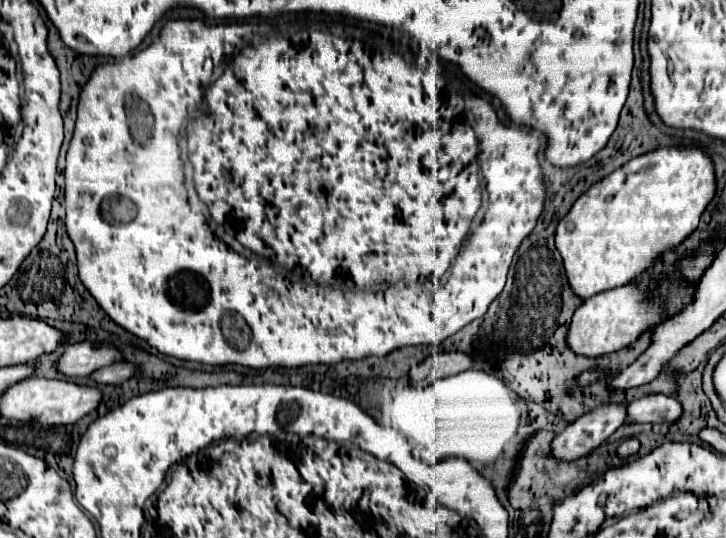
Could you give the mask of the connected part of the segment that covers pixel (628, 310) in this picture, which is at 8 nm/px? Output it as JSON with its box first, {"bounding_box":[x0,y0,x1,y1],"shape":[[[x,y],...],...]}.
{"bounding_box":[567,285,661,357],"shape":[[[621,285],[603,293],[597,293],[595,297],[589,297],[583,301],[583,305],[575,311],[571,329],[567,333],[569,347],[587,357],[599,357],[605,353],[619,351],[627,345],[631,345],[641,331],[657,325],[661,321],[661,311],[655,305],[645,303],[645,289],[647,285]]]}

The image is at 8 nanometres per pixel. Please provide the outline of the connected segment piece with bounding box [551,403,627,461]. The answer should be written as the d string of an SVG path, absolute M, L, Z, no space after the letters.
M605 403L555 435L551 453L563 461L575 461L589 455L617 427L627 421L627 403Z

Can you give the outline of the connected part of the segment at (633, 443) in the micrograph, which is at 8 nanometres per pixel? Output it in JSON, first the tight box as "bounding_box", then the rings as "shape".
{"bounding_box":[617,437,639,457],"shape":[[[635,437],[625,439],[625,441],[619,445],[619,449],[617,449],[617,453],[619,453],[621,457],[631,457],[631,455],[635,455],[637,451],[639,451],[639,441],[637,441]]]}

